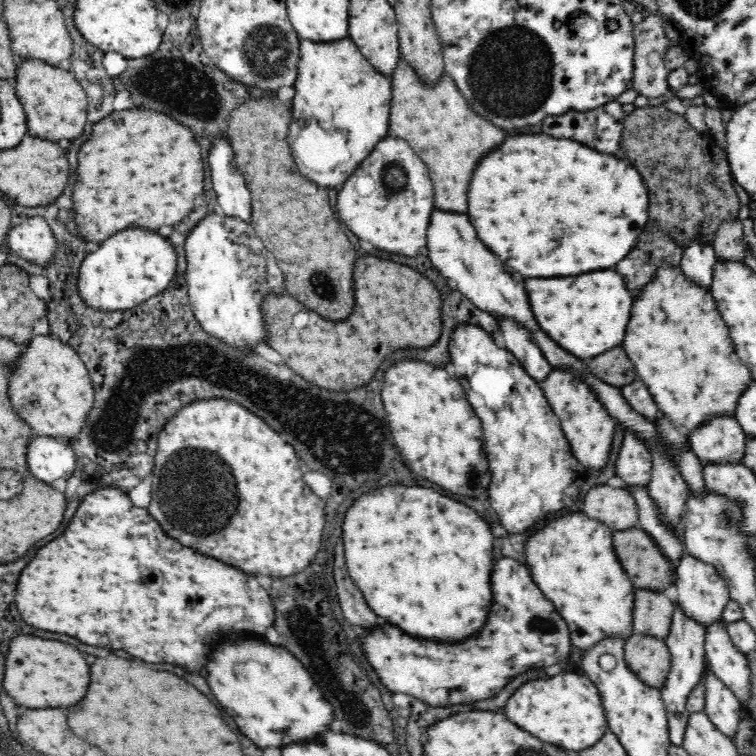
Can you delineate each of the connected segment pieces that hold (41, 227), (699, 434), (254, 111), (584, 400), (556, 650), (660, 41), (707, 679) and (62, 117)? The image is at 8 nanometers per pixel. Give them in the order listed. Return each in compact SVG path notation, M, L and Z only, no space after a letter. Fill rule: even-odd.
M40 216L21 217L10 226L6 244L20 258L33 265L52 266L58 254L58 240Z
M723 417L698 428L689 437L689 444L705 464L740 464L747 440L736 418Z
M276 96L246 100L245 104L230 114L230 146L234 150L236 166L252 192L252 228L258 238L262 238L262 244L276 256L278 268L281 268L284 275L286 293L326 320L342 322L354 310L353 272L359 254L356 254L356 248L342 232L336 214L328 204L328 192L308 182L300 172L296 174L296 164L292 162L288 142L288 128L292 120L290 109Z
M570 368L566 371L552 370L551 374L542 382L541 389L546 396L550 408L560 419L562 431L571 446L573 457L588 470L598 472L605 468L610 460L612 440L616 430L616 423L609 417L607 410L602 408L594 392L581 382L582 376L574 375Z
M502 558L494 566L492 590L494 604L486 630L480 638L460 646L414 640L394 626L370 634L364 648L382 684L392 692L410 694L432 708L446 708L496 698L516 674L524 674L532 668L564 668L572 650L568 626L560 614L556 614L554 604L538 590L528 568L512 558Z
M661 13L654 14L634 24L632 30L632 35L634 35L632 84L638 93L648 98L656 98L667 92L669 70L665 68L663 60L666 47L672 44L666 39L662 24L668 21L669 19Z
M708 669L703 676L704 693L706 693L705 713L710 722L726 738L734 739L738 734L738 726L742 720L743 705L735 694L726 688Z
M24 58L18 60L14 87L26 113L30 136L60 142L76 140L84 132L87 122L87 94L71 71Z

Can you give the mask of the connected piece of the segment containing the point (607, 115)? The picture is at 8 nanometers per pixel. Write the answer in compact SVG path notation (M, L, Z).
M616 100L585 113L572 112L560 118L546 118L542 130L552 138L570 138L592 150L613 154L619 148L622 121L626 116L621 106Z

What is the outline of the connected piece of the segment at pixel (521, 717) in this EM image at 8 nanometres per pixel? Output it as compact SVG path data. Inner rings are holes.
M558 674L550 680L534 680L524 684L522 690L508 700L504 714L510 722L536 738L578 753L594 746L609 731L596 686L586 676L578 674Z

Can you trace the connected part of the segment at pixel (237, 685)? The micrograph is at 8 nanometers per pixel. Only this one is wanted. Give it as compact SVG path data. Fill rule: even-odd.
M246 638L236 640L242 644L224 642L216 648L208 664L208 676L216 686L214 694L218 696L220 706L236 720L236 726L252 744L256 744L262 750L282 749L298 742L318 742L328 730L332 729L334 708L316 688L308 670L292 654L288 654L284 648L276 648L258 640L246 640Z

